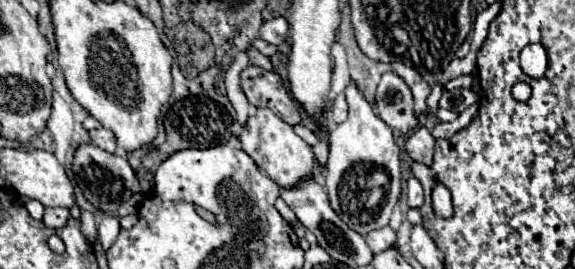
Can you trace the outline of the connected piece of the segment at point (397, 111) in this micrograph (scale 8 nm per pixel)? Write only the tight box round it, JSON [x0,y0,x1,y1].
[375,72,419,136]

